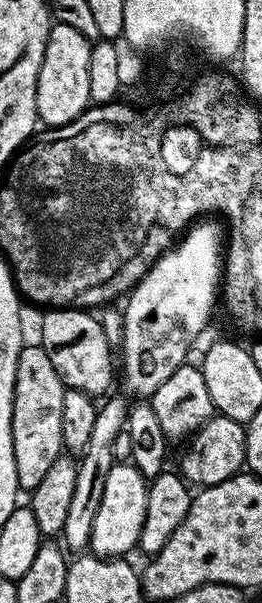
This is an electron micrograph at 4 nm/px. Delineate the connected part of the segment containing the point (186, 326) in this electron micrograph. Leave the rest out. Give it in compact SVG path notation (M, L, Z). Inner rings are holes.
M200 222L189 225L183 231L184 239L177 244L173 250L165 249L160 257L153 263L151 268L144 274L143 278L136 286L133 286L130 293L127 295L128 303L122 306L124 315L124 341L122 349L124 349L124 386L133 394L133 399L148 400L154 392L158 392L158 388L162 384L166 384L166 380L170 380L170 376L174 376L174 372L179 366L185 365L189 361L188 349L196 342L196 337L203 332L208 326L208 321L212 318L212 309L218 306L218 295L222 290L222 267L226 257L226 230L225 227L220 227L216 222Z

